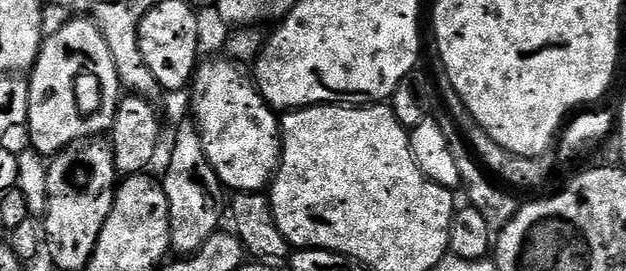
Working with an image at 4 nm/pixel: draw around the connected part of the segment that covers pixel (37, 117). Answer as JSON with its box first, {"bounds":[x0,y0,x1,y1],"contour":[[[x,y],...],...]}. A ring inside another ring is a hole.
{"bounds":[27,18,123,158],"contour":[[[69,18],[54,36],[44,37],[41,53],[31,69],[29,81],[29,123],[27,133],[32,151],[52,158],[69,144],[100,137],[108,133],[115,122],[117,105],[123,96],[121,79],[115,70],[115,58],[107,50],[103,34],[88,18]],[[90,76],[101,91],[101,101],[90,116],[84,116],[77,105],[77,79]]]}

